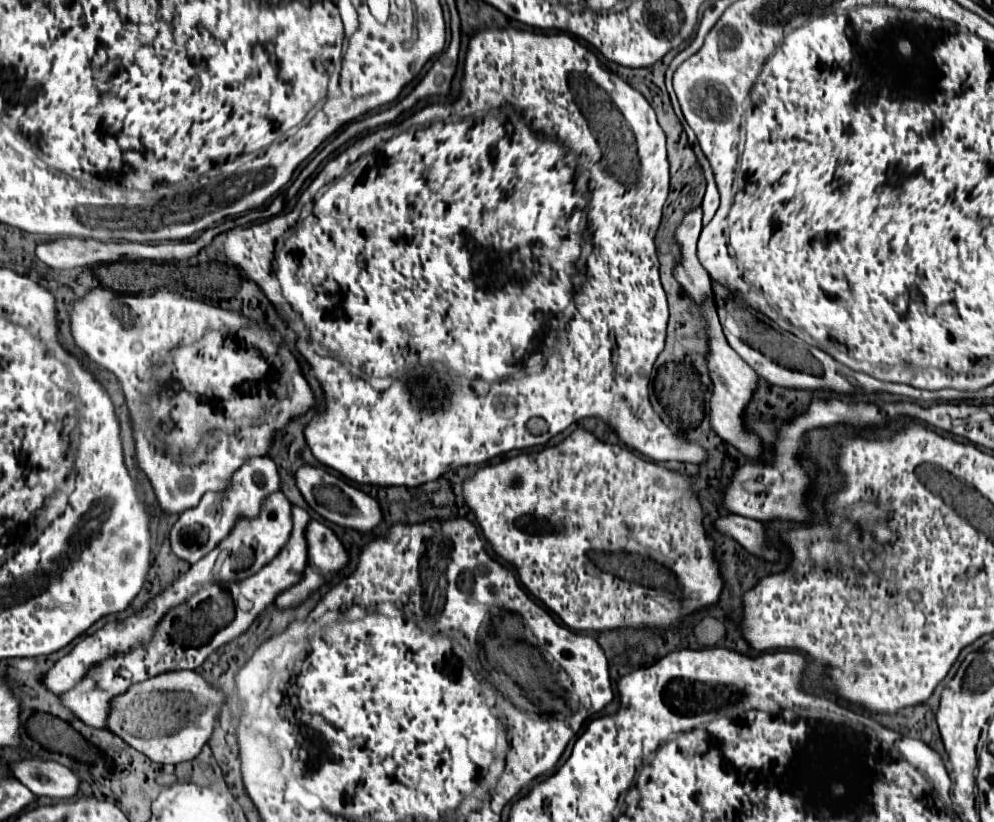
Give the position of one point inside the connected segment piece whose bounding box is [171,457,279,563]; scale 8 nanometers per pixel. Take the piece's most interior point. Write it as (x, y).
(198, 530)

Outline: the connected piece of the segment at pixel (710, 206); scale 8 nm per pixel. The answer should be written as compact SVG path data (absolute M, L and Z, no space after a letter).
M707 179L707 193L703 199L703 215L705 215L703 221L709 221L715 215L717 207L719 207L719 193L717 193L715 179Z

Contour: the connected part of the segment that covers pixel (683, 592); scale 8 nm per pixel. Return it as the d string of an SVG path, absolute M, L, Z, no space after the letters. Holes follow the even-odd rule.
M579 428L569 435L565 441L561 441L555 447L547 447L539 453L533 455L517 455L505 463L499 465L487 465L483 469L479 469L473 477L469 477L463 483L463 495L467 505L471 507L471 511L477 517L477 523L481 525L483 535L487 537L487 541L491 543L493 551L497 555L501 555L503 559L507 559L509 563L513 563L517 567L517 573L525 585L525 589L533 595L535 599L542 601L545 607L549 607L552 614L557 613L559 618L566 627L573 631L603 631L603 629L613 629L613 627L669 627L669 625L677 625L677 621L689 613L693 613L695 609L707 607L717 603L723 581L717 573L717 567L713 563L713 541L705 537L703 525L701 525L701 505L697 501L697 497L691 495L691 478L682 475L678 471L663 469L660 464L643 459L641 455L627 446L620 444L611 444L599 441L592 433L587 433L584 428ZM591 493L595 497L599 497L599 509L597 509L597 519L593 521L591 517L591 509L583 507L585 503L591 503ZM621 553L621 567L623 573L611 573L609 569L603 569L601 565L605 563L605 559L609 555L617 555Z

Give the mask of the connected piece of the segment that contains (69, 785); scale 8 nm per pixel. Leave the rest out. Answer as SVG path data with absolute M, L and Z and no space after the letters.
M23 759L11 763L11 773L35 795L45 795L51 799L73 797L79 789L77 775L51 759Z

